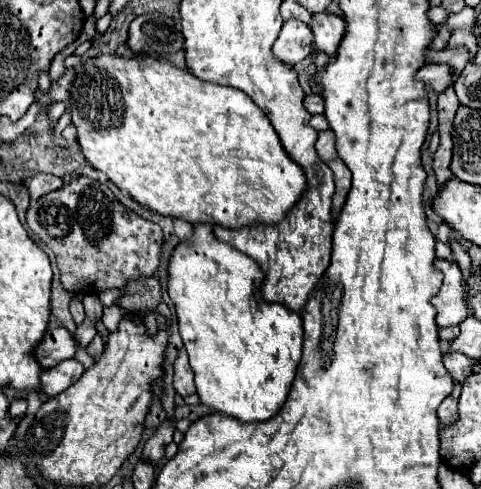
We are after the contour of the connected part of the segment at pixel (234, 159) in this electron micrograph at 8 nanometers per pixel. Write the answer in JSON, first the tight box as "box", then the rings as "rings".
{"box":[72,55,304,229],"rings":[[[100,55],[80,69],[72,85],[72,121],[86,161],[108,175],[140,205],[184,219],[192,225],[208,223],[240,229],[252,223],[278,225],[304,193],[304,169],[284,151],[266,113],[242,91],[214,85],[182,71],[168,61],[150,57]]]}

